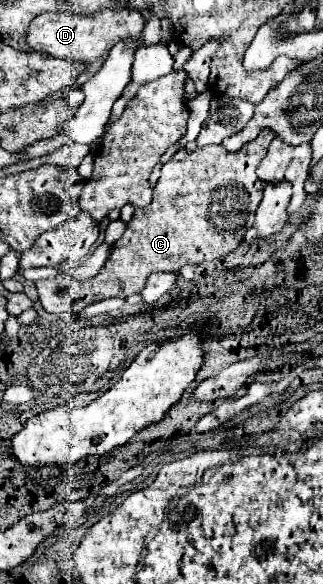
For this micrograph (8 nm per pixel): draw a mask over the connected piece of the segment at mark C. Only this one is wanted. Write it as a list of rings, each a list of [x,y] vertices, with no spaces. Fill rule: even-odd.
[[[263,129],[257,139],[235,153],[227,153],[223,145],[209,145],[197,147],[183,161],[167,161],[161,165],[153,201],[133,213],[123,237],[111,247],[107,263],[95,277],[77,281],[69,275],[59,275],[57,279],[41,279],[35,283],[43,309],[49,313],[79,313],[95,301],[139,293],[145,279],[155,271],[175,273],[183,265],[213,261],[233,253],[245,239],[245,233],[229,233],[233,221],[221,221],[213,213],[213,189],[223,189],[223,193],[241,193],[245,189],[245,205],[259,205],[265,183],[257,177],[255,169],[273,137],[275,133],[271,129]],[[237,157],[241,163],[237,163]]]

